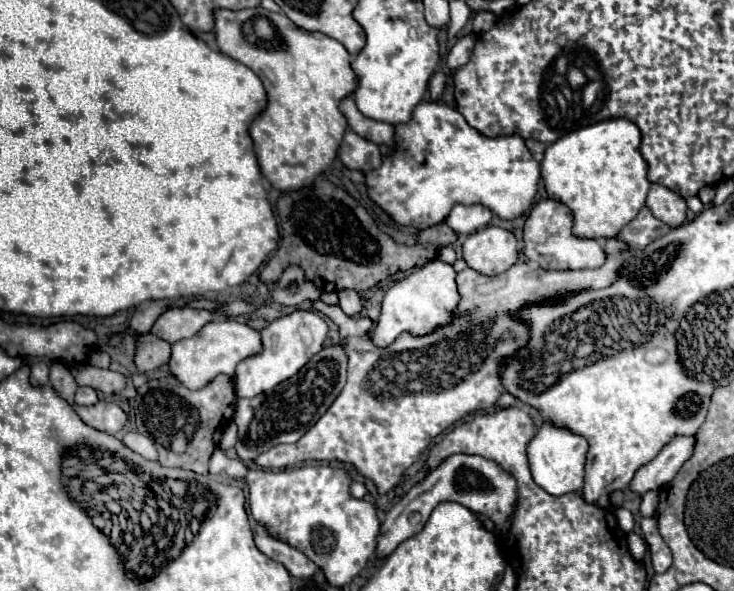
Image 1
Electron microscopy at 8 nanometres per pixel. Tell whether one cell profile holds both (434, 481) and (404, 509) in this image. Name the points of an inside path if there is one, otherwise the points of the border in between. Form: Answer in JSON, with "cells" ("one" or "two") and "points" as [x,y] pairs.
{"cells":"one","points":[[416,491]]}

